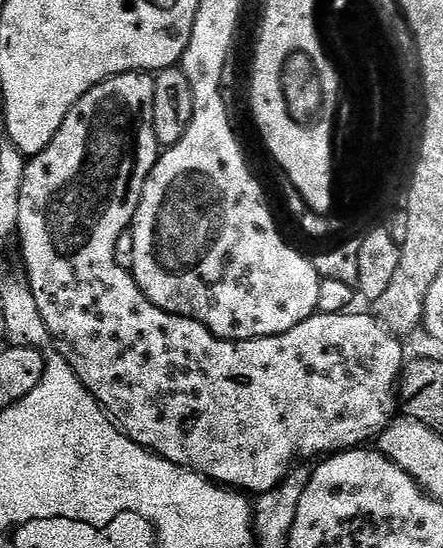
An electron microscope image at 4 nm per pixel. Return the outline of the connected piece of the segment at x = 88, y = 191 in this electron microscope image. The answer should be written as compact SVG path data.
M148 72L120 73L117 77L99 83L90 93L83 95L83 99L75 103L75 107L71 107L71 111L63 119L55 139L39 155L28 158L22 194L19 196L16 234L19 241L21 239L21 255L25 259L23 269L28 276L35 301L39 305L39 312L43 315L43 322L49 328L52 340L56 342L55 349L62 353L58 354L66 366L73 370L73 376L78 377L82 385L87 387L90 398L101 404L101 408L109 414L122 433L144 449L158 453L163 459L184 469L190 469L201 477L207 477L222 487L232 487L249 495L269 493L289 476L296 457L324 459L335 453L343 453L346 449L368 446L381 436L381 432L399 413L399 382L407 364L405 349L401 346L404 344L402 338L391 332L369 311L350 311L335 315L316 312L283 335L260 337L254 341L225 341L207 327L203 327L203 323L186 317L177 317L174 313L155 307L155 303L151 303L151 299L147 299L147 295L143 295L143 291L137 286L137 280L134 279L132 272L119 267L117 262L119 235L130 232L133 217L137 214L141 202L143 187L159 156L153 126L154 103L155 80Z

